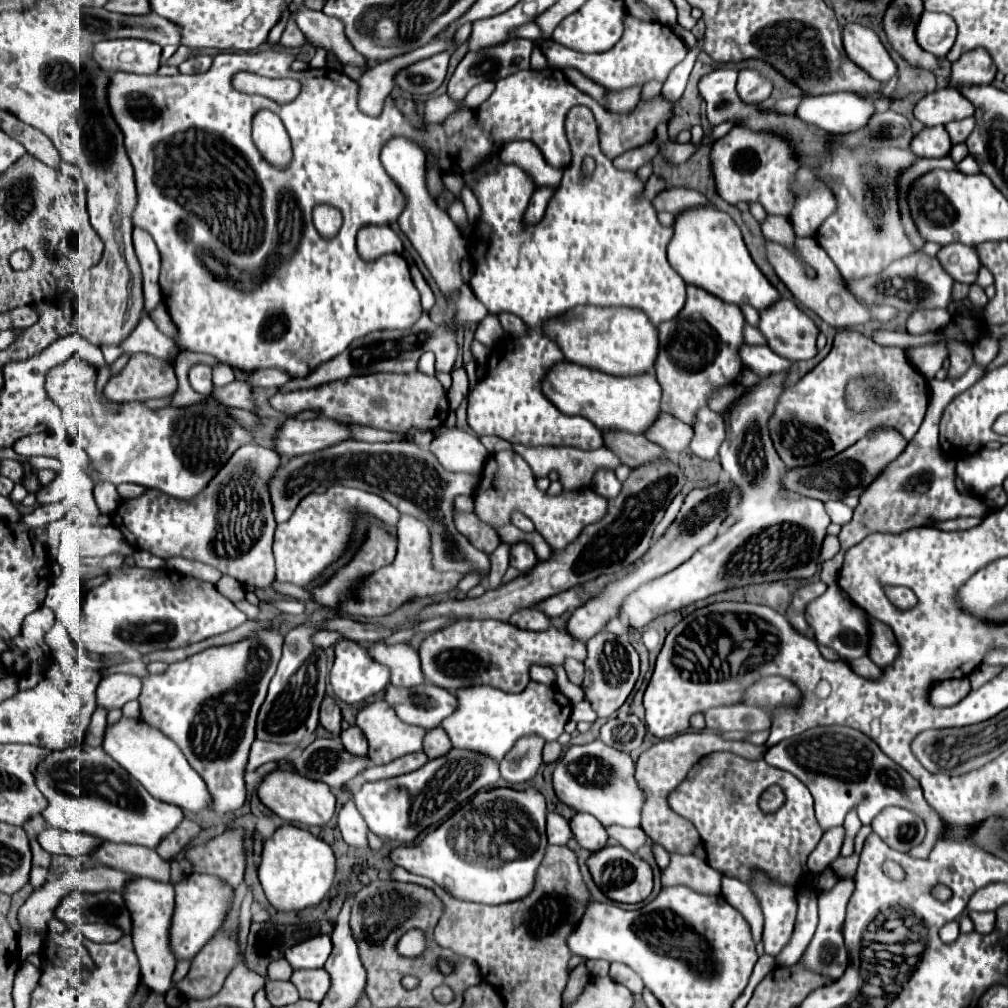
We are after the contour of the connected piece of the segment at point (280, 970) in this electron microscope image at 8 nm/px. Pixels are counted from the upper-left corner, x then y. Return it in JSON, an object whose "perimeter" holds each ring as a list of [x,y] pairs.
{"perimeter":[[[278,959],[268,965],[268,979],[272,979],[272,981],[274,979],[290,979],[292,971],[294,969],[290,967],[290,963],[286,959]]]}

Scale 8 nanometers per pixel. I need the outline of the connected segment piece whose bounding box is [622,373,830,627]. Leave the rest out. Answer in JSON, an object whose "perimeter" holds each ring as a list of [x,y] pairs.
{"perimeter":[[[778,373],[778,377],[760,381],[752,393],[740,397],[724,411],[726,441],[720,449],[720,463],[740,493],[740,515],[736,523],[712,543],[698,549],[686,563],[626,597],[622,615],[628,617],[630,627],[642,627],[658,615],[682,609],[728,589],[784,579],[810,579],[818,573],[820,549],[830,517],[822,501],[784,487],[786,465],[774,451],[766,429],[766,419],[770,411],[774,411],[774,401],[778,393],[782,393],[786,375],[788,373]]]}

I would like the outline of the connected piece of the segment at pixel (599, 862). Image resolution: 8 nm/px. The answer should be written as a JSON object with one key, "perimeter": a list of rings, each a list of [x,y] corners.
{"perimeter":[[[622,845],[604,847],[596,853],[592,853],[588,859],[588,867],[590,867],[592,879],[598,885],[598,889],[612,901],[640,903],[652,893],[652,867],[644,859],[640,859],[634,853],[630,853],[628,849],[624,849]]]}

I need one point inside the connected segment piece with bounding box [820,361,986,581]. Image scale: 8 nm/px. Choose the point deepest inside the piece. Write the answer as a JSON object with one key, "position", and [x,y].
{"position":[918,487]}

